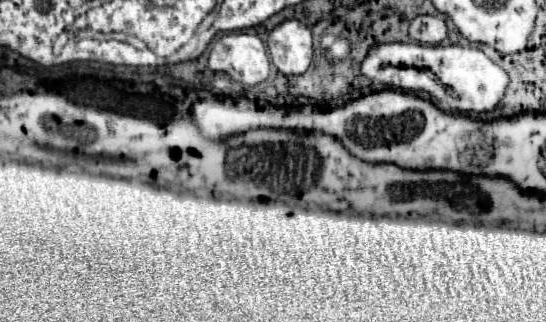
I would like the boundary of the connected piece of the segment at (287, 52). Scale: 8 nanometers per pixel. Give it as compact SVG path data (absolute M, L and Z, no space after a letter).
M284 20L267 36L266 54L282 74L304 74L313 61L312 34L300 20Z

